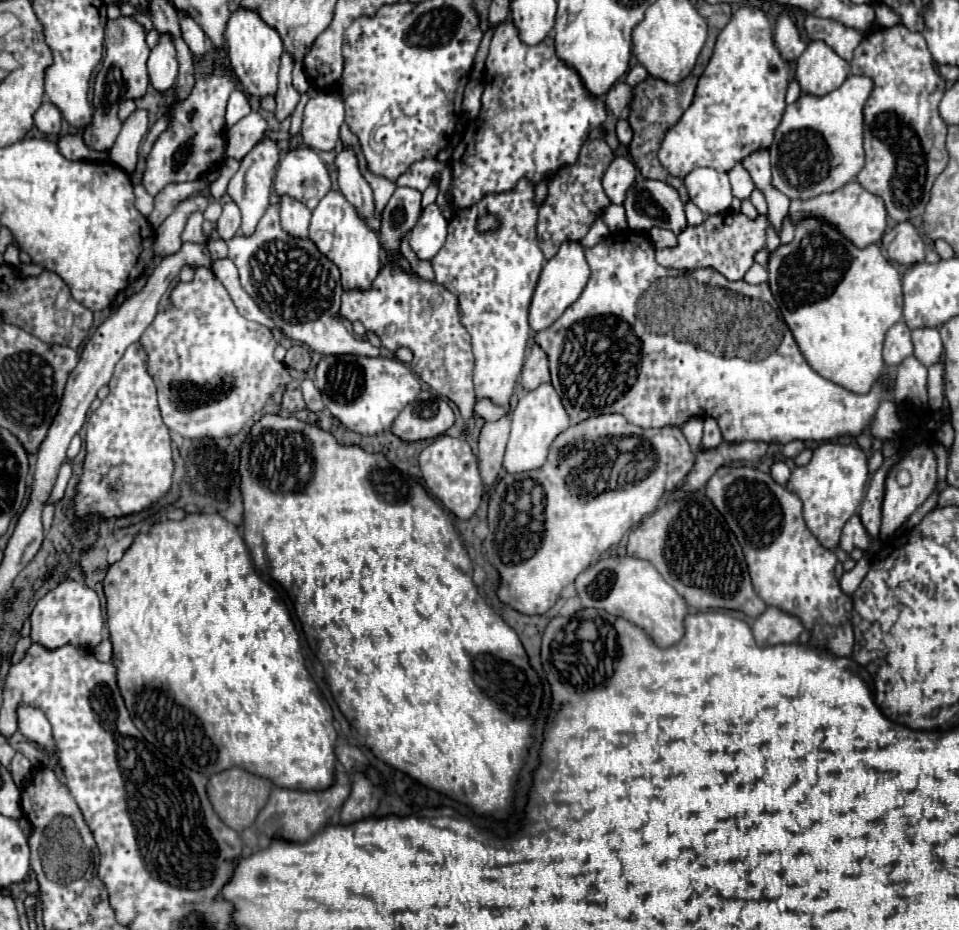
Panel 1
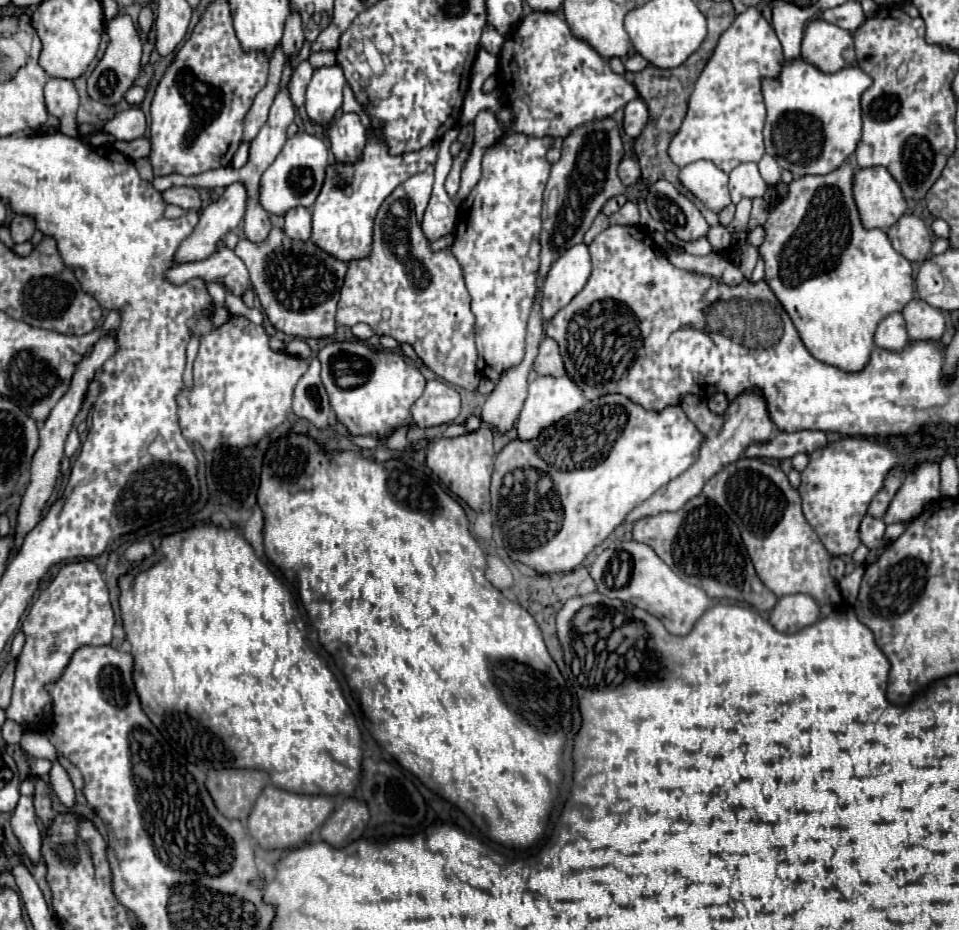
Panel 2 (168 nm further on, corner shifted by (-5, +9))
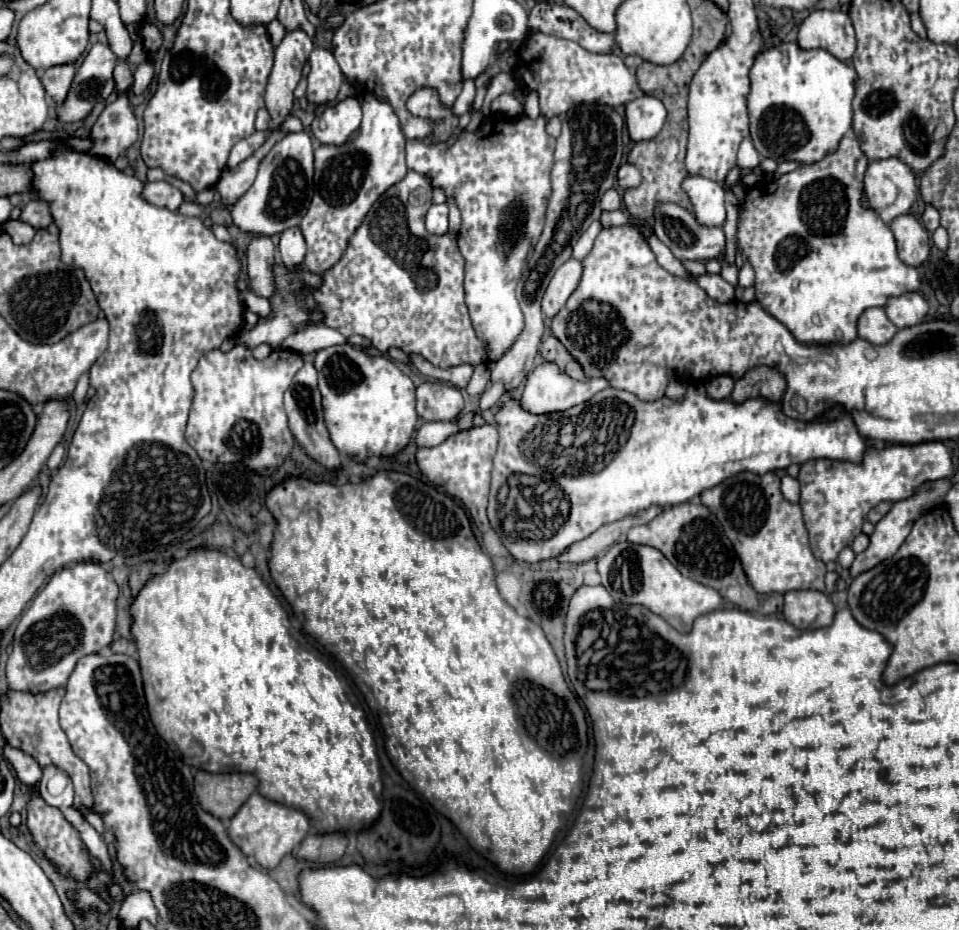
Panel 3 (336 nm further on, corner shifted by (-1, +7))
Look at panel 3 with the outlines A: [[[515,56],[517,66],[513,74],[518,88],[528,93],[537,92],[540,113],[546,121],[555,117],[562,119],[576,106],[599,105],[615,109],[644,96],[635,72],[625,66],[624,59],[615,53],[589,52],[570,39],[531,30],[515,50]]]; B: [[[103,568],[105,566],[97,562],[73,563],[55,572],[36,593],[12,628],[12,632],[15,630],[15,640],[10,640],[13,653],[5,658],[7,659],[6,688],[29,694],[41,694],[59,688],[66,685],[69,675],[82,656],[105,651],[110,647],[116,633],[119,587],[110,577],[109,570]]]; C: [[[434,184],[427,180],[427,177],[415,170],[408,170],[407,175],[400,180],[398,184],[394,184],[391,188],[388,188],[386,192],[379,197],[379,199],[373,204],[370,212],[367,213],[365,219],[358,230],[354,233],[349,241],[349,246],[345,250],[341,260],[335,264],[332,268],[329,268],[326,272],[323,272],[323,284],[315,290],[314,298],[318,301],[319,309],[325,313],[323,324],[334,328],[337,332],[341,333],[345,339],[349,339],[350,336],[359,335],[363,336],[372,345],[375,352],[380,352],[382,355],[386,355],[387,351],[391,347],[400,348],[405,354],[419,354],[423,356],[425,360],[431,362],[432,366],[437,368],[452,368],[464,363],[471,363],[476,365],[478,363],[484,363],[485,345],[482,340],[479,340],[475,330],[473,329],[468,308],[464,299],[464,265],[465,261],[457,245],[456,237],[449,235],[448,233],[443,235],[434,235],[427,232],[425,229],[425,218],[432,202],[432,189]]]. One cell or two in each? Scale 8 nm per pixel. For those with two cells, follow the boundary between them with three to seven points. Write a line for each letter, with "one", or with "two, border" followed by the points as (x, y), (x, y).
A: one
B: one
C: one

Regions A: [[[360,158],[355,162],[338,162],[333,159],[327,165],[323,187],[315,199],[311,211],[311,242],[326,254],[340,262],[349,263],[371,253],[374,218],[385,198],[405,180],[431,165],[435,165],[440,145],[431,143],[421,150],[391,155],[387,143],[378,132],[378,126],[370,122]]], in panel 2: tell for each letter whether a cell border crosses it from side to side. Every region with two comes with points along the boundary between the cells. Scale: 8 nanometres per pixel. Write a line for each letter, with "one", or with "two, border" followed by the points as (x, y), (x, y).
A: one

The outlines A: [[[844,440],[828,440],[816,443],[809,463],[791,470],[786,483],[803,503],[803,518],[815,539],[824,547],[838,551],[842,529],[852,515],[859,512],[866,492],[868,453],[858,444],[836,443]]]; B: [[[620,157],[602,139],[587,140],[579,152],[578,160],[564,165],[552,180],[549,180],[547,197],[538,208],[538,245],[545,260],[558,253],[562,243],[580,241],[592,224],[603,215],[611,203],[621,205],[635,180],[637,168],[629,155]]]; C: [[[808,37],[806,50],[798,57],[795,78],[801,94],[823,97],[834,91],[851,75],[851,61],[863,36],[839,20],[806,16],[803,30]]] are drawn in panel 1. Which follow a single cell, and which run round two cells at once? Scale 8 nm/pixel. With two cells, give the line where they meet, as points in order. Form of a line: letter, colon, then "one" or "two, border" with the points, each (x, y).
A: one
B: two, border (616, 153), (601, 178), (603, 191), (611, 202)
C: two, border (808, 42), (822, 40), (850, 64)

